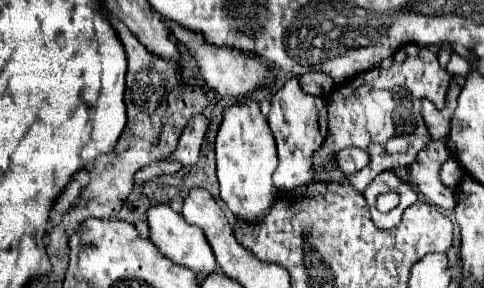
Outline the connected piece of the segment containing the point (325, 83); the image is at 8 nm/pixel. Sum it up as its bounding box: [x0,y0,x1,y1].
[298,72,332,96]

